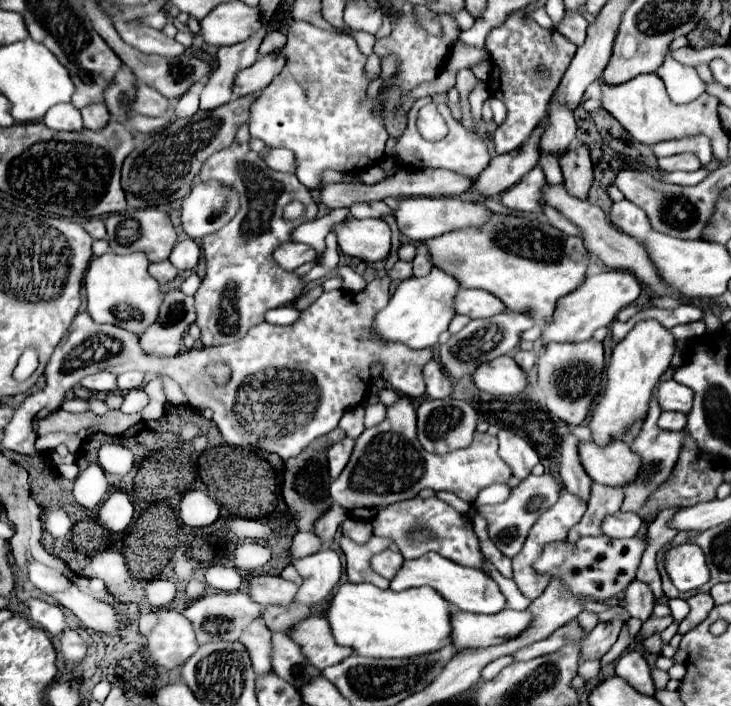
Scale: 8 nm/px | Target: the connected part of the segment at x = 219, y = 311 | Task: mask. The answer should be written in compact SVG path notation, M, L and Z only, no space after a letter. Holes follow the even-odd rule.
M249 122L237 128L231 148L223 148L205 160L199 178L201 182L215 180L237 190L241 204L229 224L201 238L201 252L207 266L203 282L195 292L195 322L201 328L203 346L219 346L241 340L253 326L263 322L267 310L291 304L301 294L305 284L299 276L283 272L271 254L279 244L291 240L289 234L293 228L313 220L319 206L295 174L271 170L259 154L249 150ZM293 200L307 200L307 212L295 220L285 220L283 208Z

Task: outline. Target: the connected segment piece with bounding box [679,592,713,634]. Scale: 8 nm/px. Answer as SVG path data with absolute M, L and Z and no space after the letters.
M703 592L691 596L687 602L689 602L689 606L691 606L691 612L689 612L687 618L679 624L679 634L687 634L687 632L691 632L693 628L697 628L697 626L709 616L709 612L711 612L711 608L713 608L711 594L703 594Z

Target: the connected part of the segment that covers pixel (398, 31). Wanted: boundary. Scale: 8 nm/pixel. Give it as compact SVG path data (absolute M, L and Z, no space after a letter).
M405 14L397 20L397 24L393 26L393 32L381 40L375 42L375 54L383 56L383 54L395 54L399 58L399 88L397 92L411 92L415 90L419 84L431 82L437 78L439 70L443 68L443 62L447 60L447 52L451 42L459 36L459 26L455 24L455 20L449 14L441 14L441 24L443 24L443 38L435 38L431 34L427 34L419 24L415 24L413 14Z

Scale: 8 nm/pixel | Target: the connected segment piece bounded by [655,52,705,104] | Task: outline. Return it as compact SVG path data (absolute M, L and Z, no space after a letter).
M671 52L665 54L665 60L655 74L663 80L667 94L677 104L687 104L687 102L695 100L697 96L701 96L705 90L705 82L697 76L695 68L679 64L671 56Z

